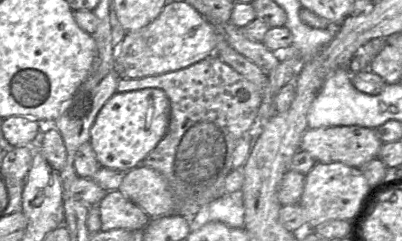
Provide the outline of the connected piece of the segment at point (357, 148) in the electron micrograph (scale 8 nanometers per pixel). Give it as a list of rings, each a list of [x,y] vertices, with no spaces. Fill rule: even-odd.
[[[355,125],[329,126],[317,129],[308,128],[302,136],[300,149],[307,151],[317,163],[340,162],[348,166],[360,168],[377,157],[382,144],[373,128]]]

